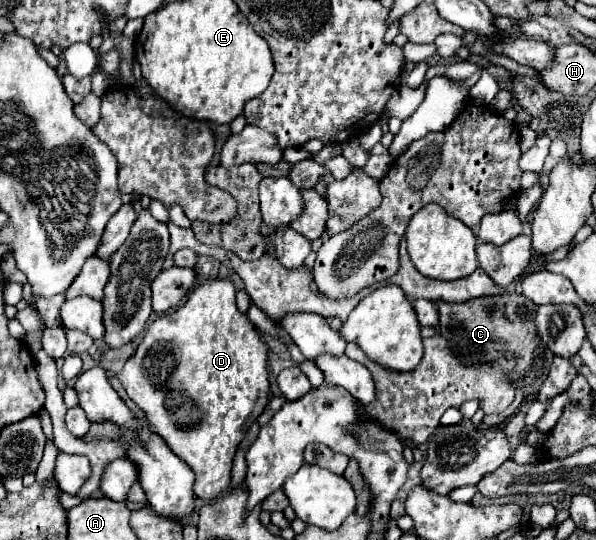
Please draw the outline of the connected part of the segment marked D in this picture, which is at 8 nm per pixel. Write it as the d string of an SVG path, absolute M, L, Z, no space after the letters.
M208 280L204 284L200 284L198 288L192 290L190 298L186 300L186 304L182 304L178 310L172 310L168 312L166 316L160 316L156 318L156 322L152 322L144 334L144 340L140 342L140 346L136 348L134 356L126 362L122 374L118 376L124 390L128 392L128 398L146 414L152 430L166 440L166 444L170 446L170 450L180 458L184 460L192 472L196 474L196 484L194 484L194 494L204 498L204 500L214 500L218 498L220 494L228 492L230 488L230 472L232 472L232 460L234 460L234 454L236 454L236 448L238 444L244 440L250 424L262 414L264 410L264 404L266 404L266 396L268 396L268 388L270 388L270 382L268 382L268 348L258 332L256 332L256 326L248 320L246 314L242 314L238 308L236 308L236 288L232 286L230 280Z

